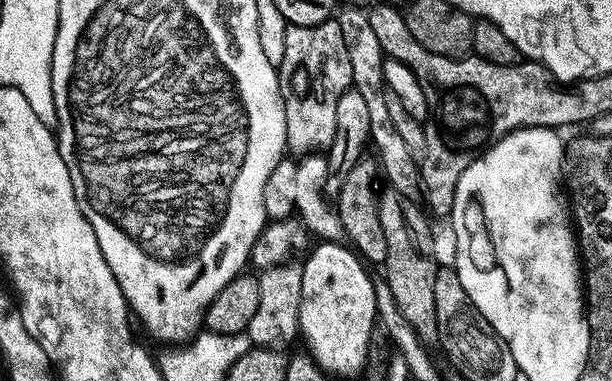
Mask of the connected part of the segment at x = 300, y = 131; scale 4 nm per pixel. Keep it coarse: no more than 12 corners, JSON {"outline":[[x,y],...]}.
{"outline":[[339,21],[289,25],[287,149],[331,147],[352,86]]}

